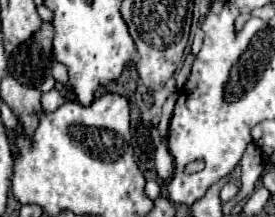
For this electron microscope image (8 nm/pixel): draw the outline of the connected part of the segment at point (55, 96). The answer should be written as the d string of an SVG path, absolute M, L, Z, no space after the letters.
M56 87L42 95L42 107L44 107L44 111L54 111L54 109L58 109L62 103L64 103L64 97L62 97L62 93L60 93Z

